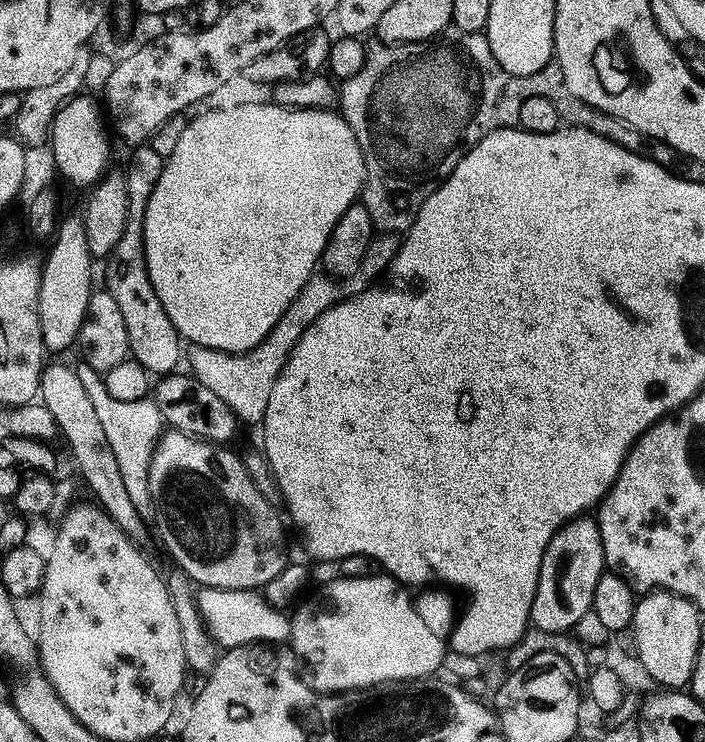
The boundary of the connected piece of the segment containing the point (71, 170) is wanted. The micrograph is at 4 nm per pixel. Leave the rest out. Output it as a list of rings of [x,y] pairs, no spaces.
[[[80,94],[69,99],[60,109],[52,124],[50,149],[56,159],[56,168],[76,188],[91,189],[100,183],[109,171],[112,160],[112,144],[108,141],[109,125],[101,105],[96,105],[93,97]]]

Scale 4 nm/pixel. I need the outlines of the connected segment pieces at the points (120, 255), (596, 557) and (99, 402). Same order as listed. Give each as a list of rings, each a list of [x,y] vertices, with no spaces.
[[[140,146],[132,153],[132,161],[126,167],[128,178],[128,225],[126,234],[122,234],[122,242],[114,246],[114,250],[106,257],[108,269],[104,276],[108,279],[106,291],[118,302],[126,321],[126,334],[130,334],[132,347],[131,359],[145,368],[156,378],[163,378],[175,373],[182,364],[182,341],[174,322],[170,322],[170,314],[166,314],[166,306],[162,306],[162,298],[154,290],[154,282],[150,282],[150,270],[146,262],[146,246],[144,245],[144,219],[150,206],[150,198],[158,186],[164,173],[166,160],[160,157],[152,146]]]
[[[590,516],[568,521],[543,555],[538,590],[531,607],[531,625],[539,632],[565,635],[592,611],[594,591],[606,574],[605,548],[599,523]]]
[[[81,363],[77,369],[82,386],[85,387],[90,400],[97,411],[99,421],[105,431],[110,447],[116,455],[120,473],[124,479],[129,497],[136,510],[143,516],[152,513],[152,495],[149,488],[149,468],[153,458],[156,443],[163,436],[165,422],[161,416],[161,409],[153,399],[128,403],[120,402],[108,394],[105,377],[96,372],[88,364]]]

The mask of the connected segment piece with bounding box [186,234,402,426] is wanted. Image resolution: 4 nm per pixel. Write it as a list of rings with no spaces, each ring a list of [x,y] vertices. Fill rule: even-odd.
[[[380,234],[372,241],[370,250],[362,262],[362,266],[347,278],[329,278],[324,274],[313,275],[310,282],[294,298],[290,310],[278,322],[276,329],[252,352],[244,352],[241,356],[231,356],[229,352],[219,352],[209,348],[193,347],[192,353],[187,353],[186,360],[192,363],[191,375],[207,389],[226,402],[230,410],[240,419],[241,425],[263,425],[266,418],[266,406],[270,406],[270,394],[274,394],[274,386],[282,374],[282,370],[290,362],[290,354],[294,354],[294,346],[330,310],[342,300],[348,300],[352,296],[362,294],[377,283],[396,261],[396,255],[400,253],[401,237],[396,234]]]

